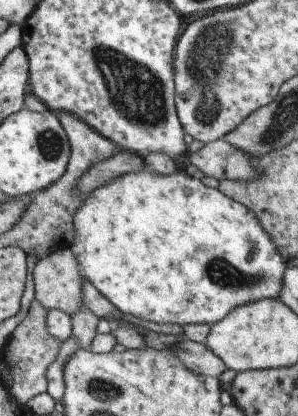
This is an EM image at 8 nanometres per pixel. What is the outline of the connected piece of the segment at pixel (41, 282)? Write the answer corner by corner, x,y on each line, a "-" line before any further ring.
64,248
41,257
32,272
34,299
46,310
60,310
71,316
83,308
81,287
84,278
78,269
77,259
71,249

